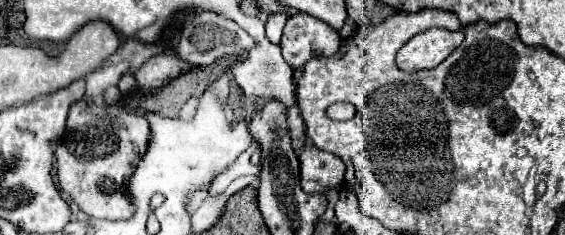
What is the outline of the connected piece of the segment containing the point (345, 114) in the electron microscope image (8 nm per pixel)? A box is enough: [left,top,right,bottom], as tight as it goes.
[326,103,355,120]

